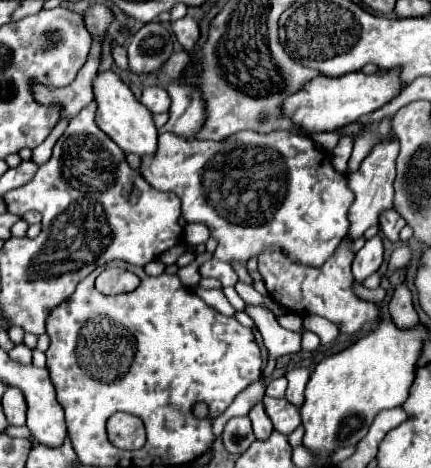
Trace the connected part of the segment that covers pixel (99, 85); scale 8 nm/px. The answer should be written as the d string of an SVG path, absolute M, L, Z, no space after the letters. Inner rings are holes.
M101 72L93 82L93 92L97 100L97 126L125 152L135 154L139 158L153 156L157 152L157 128L153 124L151 112L143 108L133 96L133 92L119 80L113 72Z

